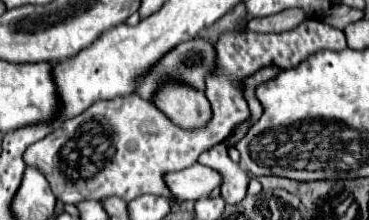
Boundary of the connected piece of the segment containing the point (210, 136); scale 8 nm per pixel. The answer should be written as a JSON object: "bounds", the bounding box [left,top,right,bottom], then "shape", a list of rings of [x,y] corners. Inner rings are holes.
{"bounds":[25,17,347,203],"shape":[[[317,17],[305,19],[291,31],[283,33],[251,33],[227,31],[215,41],[217,65],[205,79],[205,97],[211,103],[213,119],[207,127],[187,131],[171,123],[153,101],[139,99],[139,95],[123,95],[109,101],[97,101],[81,115],[65,121],[45,139],[33,143],[25,151],[25,163],[43,171],[51,183],[53,195],[63,203],[79,203],[83,199],[105,199],[109,195],[131,201],[139,195],[153,193],[171,197],[163,175],[191,167],[203,151],[223,143],[235,127],[251,117],[249,105],[243,97],[241,81],[263,67],[293,69],[297,63],[317,53],[323,47],[341,51],[347,47],[341,29],[323,23]],[[95,121],[103,127],[103,135],[95,141]]]}

